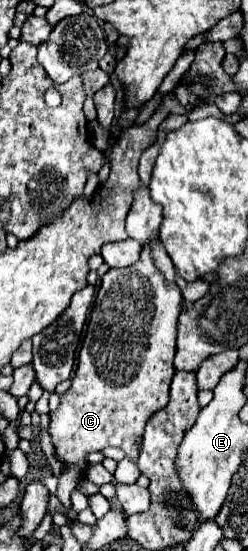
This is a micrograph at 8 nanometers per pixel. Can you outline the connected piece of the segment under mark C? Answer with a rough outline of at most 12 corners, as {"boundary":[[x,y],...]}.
{"boundary":[[162,243],[96,293],[50,413],[64,467],[138,459],[170,399],[182,293]]}

